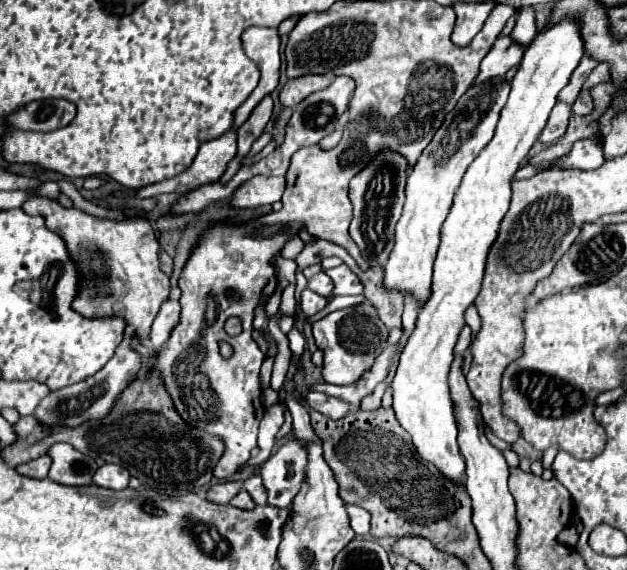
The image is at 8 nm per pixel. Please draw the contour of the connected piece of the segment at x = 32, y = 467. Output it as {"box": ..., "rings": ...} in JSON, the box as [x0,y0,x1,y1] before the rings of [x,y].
{"box":[17,457,51,479],"rings":[[[39,457],[35,461],[27,461],[23,465],[17,467],[17,471],[21,475],[27,475],[27,477],[35,477],[35,479],[45,479],[47,477],[47,471],[51,467],[51,457]]]}

